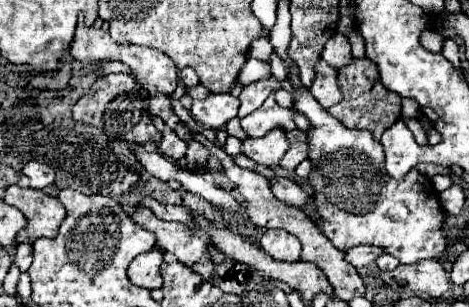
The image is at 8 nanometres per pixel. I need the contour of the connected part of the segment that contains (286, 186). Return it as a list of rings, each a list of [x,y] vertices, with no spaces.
[[[273,177],[273,179],[269,179],[269,183],[271,183],[273,195],[275,195],[277,199],[289,203],[289,205],[303,207],[303,203],[305,203],[307,197],[309,197],[295,181],[291,181],[291,179],[287,179],[287,177]]]

